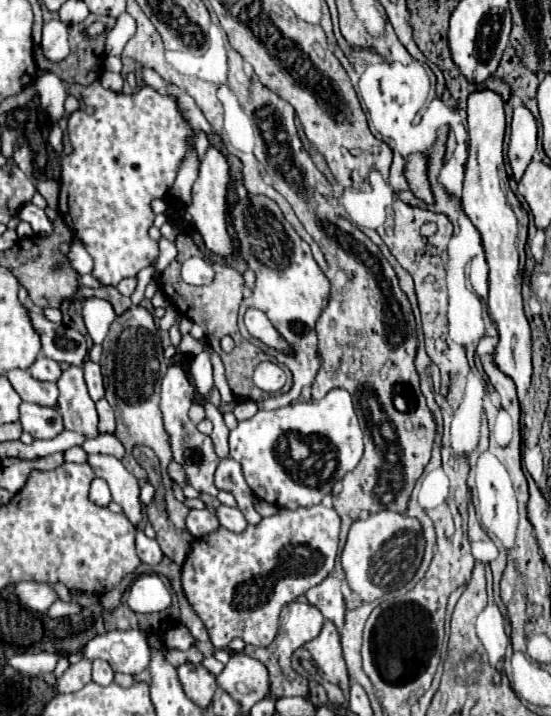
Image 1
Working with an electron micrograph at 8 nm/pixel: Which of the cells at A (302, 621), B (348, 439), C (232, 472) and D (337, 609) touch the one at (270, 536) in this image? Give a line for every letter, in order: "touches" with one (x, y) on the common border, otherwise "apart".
A: touches (279, 615)
B: touches (298, 507)
C: touches (255, 523)
D: touches (317, 583)

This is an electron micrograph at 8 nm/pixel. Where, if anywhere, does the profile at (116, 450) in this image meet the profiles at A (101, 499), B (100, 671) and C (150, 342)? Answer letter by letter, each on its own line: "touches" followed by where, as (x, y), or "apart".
A: apart
B: apart
C: touches (120, 443)

